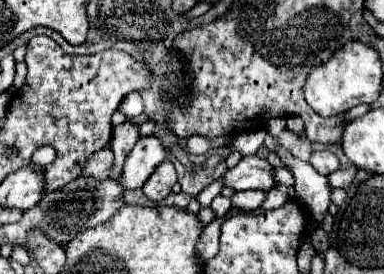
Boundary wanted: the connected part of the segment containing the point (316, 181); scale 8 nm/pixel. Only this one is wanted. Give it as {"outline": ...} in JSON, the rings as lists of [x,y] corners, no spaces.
{"outline":[[[284,148],[278,150],[278,156],[282,158],[282,162],[288,166],[296,180],[296,184],[294,184],[296,197],[304,200],[304,204],[308,204],[312,218],[320,226],[332,204],[332,198],[330,198],[332,186],[328,182],[328,176],[318,174],[310,163],[296,160]]]}

